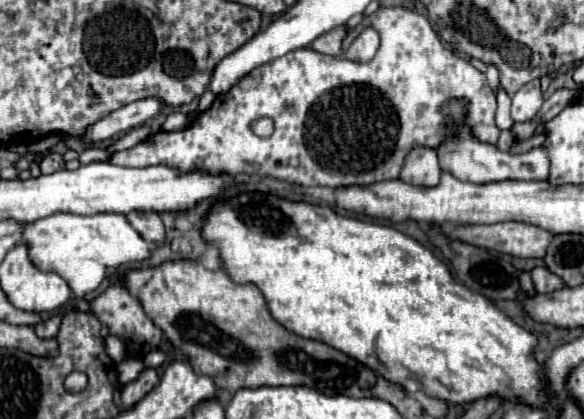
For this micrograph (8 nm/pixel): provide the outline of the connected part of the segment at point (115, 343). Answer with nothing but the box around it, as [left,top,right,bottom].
[106,336,126,362]

